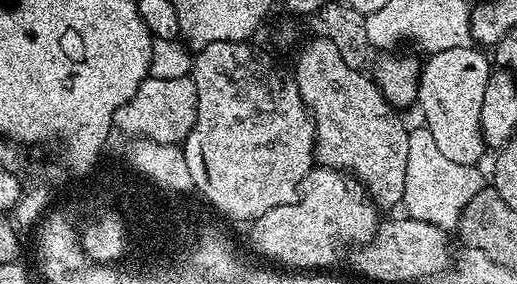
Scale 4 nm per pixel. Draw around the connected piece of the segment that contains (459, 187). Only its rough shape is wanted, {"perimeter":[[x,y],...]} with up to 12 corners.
{"perimeter":[[428,128],[407,140],[401,200],[411,220],[455,229],[486,186],[443,157]]}

